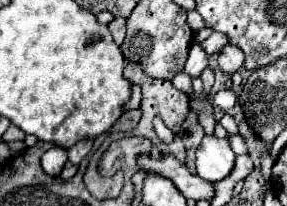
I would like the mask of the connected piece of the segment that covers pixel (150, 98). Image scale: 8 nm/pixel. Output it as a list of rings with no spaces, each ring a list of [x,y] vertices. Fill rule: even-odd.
[[[127,64],[123,76],[127,76],[129,82],[141,86],[141,106],[139,106],[139,108],[141,108],[143,116],[141,116],[139,124],[135,126],[135,130],[131,130],[131,134],[143,136],[143,138],[151,140],[163,154],[171,154],[171,156],[175,156],[177,160],[185,162],[185,146],[183,146],[183,140],[181,140],[181,136],[179,136],[179,130],[181,130],[183,120],[185,120],[187,114],[189,114],[189,96],[187,96],[185,92],[173,88],[173,84],[171,84],[169,80],[155,80],[155,78],[149,78],[147,74],[143,74],[143,70],[141,70],[139,64]],[[155,116],[159,116],[159,118],[165,122],[165,126],[173,130],[175,138],[173,138],[171,144],[163,144],[163,142],[157,138],[157,134],[155,134],[155,130],[153,130],[153,118],[155,118]]]

